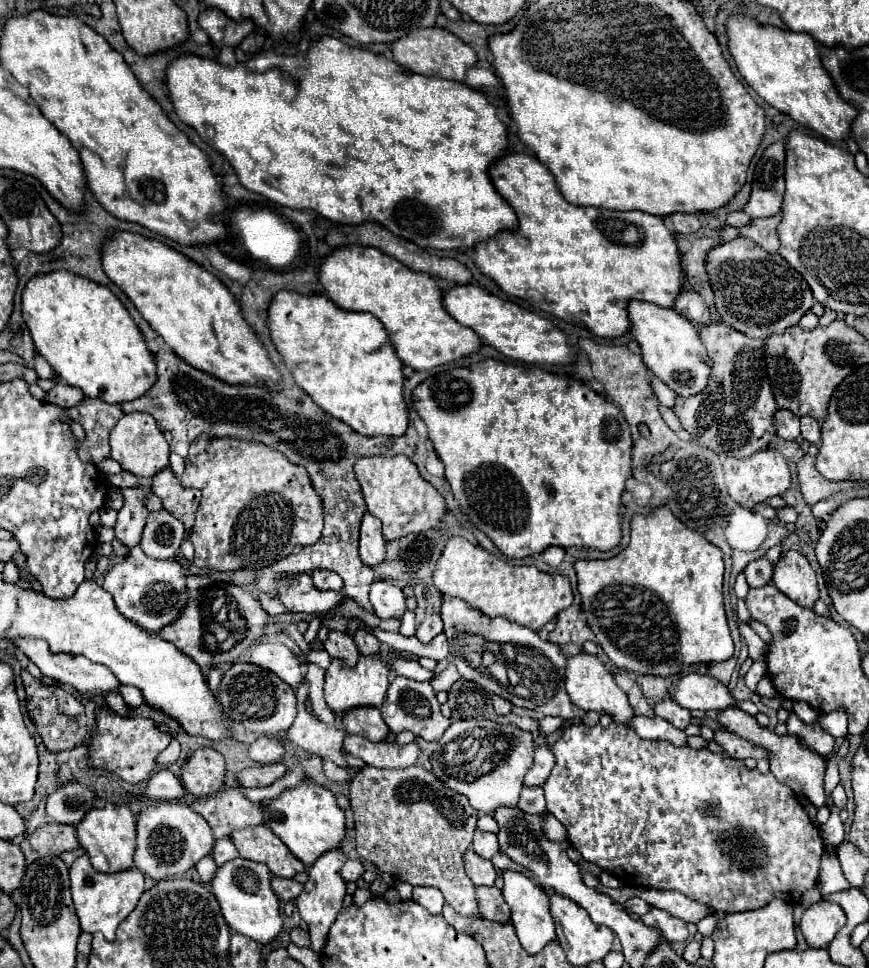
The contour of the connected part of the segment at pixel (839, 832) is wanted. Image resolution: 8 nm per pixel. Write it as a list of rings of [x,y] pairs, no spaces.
[[[833,808],[829,820],[821,826],[821,838],[827,846],[831,844],[841,844],[843,842],[843,822],[839,818],[839,808]]]

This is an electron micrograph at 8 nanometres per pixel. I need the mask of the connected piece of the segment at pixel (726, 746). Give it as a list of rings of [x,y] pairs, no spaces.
[[[725,728],[715,732],[715,738],[717,738],[717,744],[723,746],[723,750],[731,756],[731,758],[739,758],[739,760],[745,760],[745,758],[755,758],[755,760],[761,760],[761,758],[769,758],[769,750],[763,748],[763,746],[757,746],[749,740],[743,740],[731,732],[727,732]]]

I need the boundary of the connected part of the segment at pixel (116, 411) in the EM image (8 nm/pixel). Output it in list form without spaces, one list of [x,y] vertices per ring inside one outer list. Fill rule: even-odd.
[[[83,398],[77,406],[67,410],[71,422],[79,422],[85,430],[85,442],[77,442],[81,460],[99,464],[109,456],[109,432],[123,416],[117,404]]]

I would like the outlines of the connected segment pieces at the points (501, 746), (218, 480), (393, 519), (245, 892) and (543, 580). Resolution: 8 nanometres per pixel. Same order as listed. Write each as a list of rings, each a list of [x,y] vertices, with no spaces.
[[[459,720],[437,740],[437,748],[431,754],[431,772],[447,788],[467,796],[479,814],[493,814],[499,806],[517,806],[523,776],[531,768],[533,754],[535,742],[531,732],[491,720]]]
[[[199,436],[199,440],[191,442],[189,456],[185,458],[185,474],[181,476],[181,484],[203,492],[195,524],[189,532],[189,538],[195,546],[193,564],[197,568],[219,572],[265,568],[287,558],[295,548],[313,546],[321,538],[321,500],[311,488],[307,470],[297,464],[291,464],[283,454],[273,452],[265,444]]]
[[[407,456],[359,458],[355,462],[355,474],[363,488],[367,512],[383,522],[383,538],[387,542],[441,528],[441,520],[447,512],[445,498],[435,486],[421,478],[417,466]]]
[[[235,858],[217,870],[217,874],[211,882],[211,888],[221,904],[221,912],[225,916],[229,928],[233,932],[253,938],[259,944],[269,944],[273,938],[277,938],[281,934],[283,920],[279,914],[279,898],[275,896],[275,892],[271,888],[271,872],[265,864]]]
[[[461,536],[449,538],[433,580],[443,596],[461,598],[471,608],[483,612],[489,618],[507,616],[511,622],[531,630],[541,630],[573,602],[567,576],[547,574],[535,566],[511,566],[499,556],[489,554],[485,548],[471,544]]]

